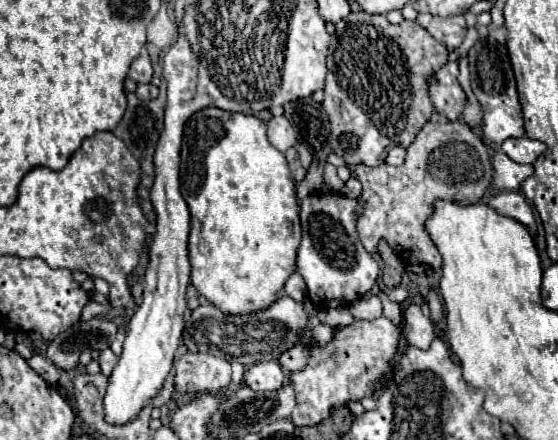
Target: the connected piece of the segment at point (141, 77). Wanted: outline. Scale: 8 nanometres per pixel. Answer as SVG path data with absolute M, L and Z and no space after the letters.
M142 53L140 57L136 57L132 61L128 77L134 79L136 83L150 83L150 79L152 79L152 65L150 65L150 57L146 53Z

